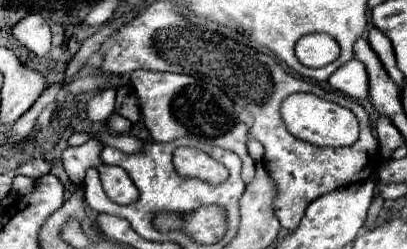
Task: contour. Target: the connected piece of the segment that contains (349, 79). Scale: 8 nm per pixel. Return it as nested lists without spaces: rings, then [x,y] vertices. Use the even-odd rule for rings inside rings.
[[[358,59],[348,61],[342,67],[338,67],[330,75],[328,83],[346,95],[352,95],[354,99],[366,99],[368,97],[368,75],[366,75],[364,65]]]

